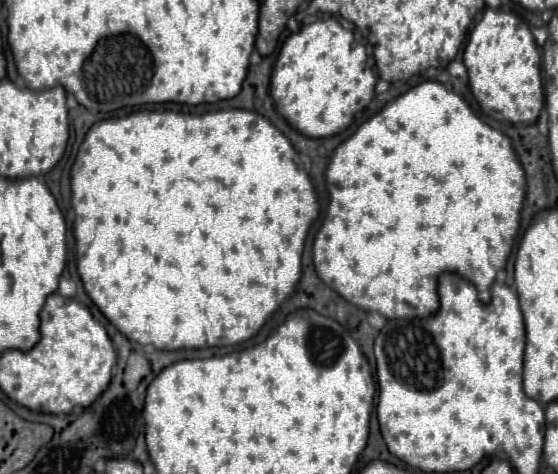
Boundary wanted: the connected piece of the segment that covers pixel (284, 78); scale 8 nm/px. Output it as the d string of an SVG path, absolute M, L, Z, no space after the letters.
M329 16L325 21L315 21L305 25L299 33L291 35L275 61L273 75L271 75L271 97L275 101L277 111L303 135L307 137L333 137L345 131L355 113L363 111L373 95L375 95L377 77L373 69L367 65L367 51L365 45L355 41L353 32L345 29L335 16Z

